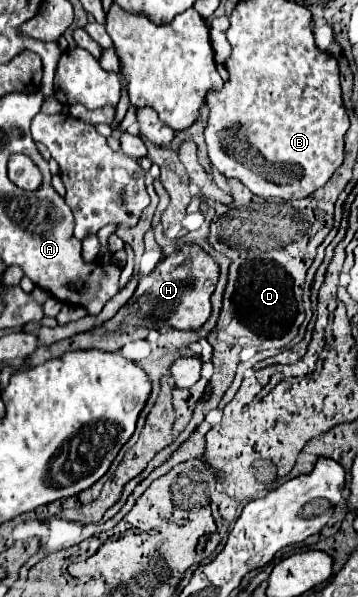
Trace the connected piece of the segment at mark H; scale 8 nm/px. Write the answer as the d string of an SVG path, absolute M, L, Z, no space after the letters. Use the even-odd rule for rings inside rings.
M184 243L178 251L166 255L154 271L150 271L146 277L140 279L138 289L134 293L134 297L106 323L102 323L100 327L86 331L86 333L78 333L70 339L52 343L48 345L40 345L36 349L36 353L32 353L22 369L30 369L36 367L48 359L54 357L62 357L62 353L68 351L78 351L78 349L102 349L102 351L120 351L126 343L136 341L136 339L146 339L150 333L150 327L170 327L170 329L180 329L180 331L198 331L210 317L212 313L212 293L216 289L220 277L220 267L216 263L216 259L212 259L212 255L208 255L200 245L196 243Z

